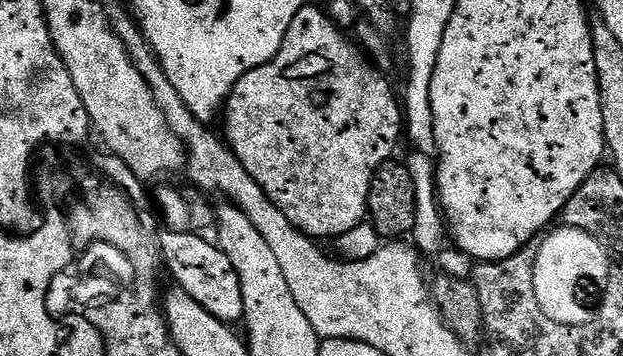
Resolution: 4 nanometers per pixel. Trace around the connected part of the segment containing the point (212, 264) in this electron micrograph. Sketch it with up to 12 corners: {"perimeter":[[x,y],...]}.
{"perimeter":[[200,233],[156,235],[178,289],[221,322],[244,319],[238,272]]}

